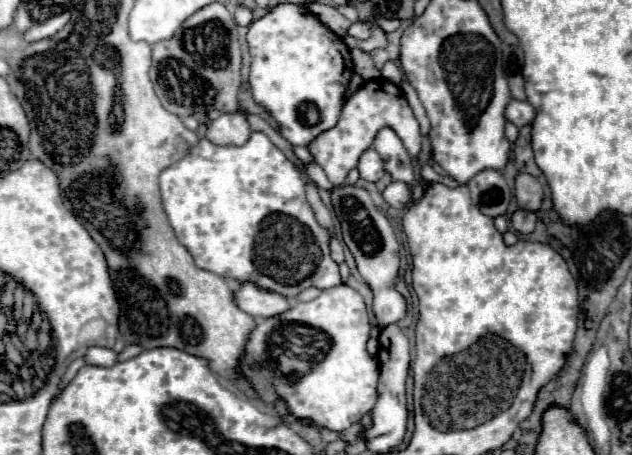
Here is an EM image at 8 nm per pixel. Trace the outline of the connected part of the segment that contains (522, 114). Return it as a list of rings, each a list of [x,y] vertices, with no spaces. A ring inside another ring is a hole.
[[[512,99],[506,107],[506,119],[514,123],[518,129],[524,125],[530,125],[536,117],[536,109],[528,101],[516,101]]]

